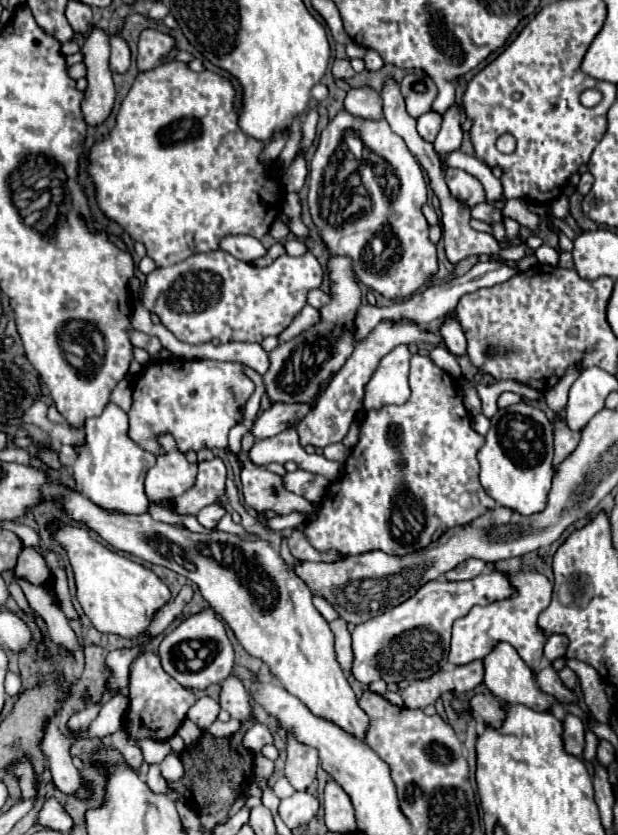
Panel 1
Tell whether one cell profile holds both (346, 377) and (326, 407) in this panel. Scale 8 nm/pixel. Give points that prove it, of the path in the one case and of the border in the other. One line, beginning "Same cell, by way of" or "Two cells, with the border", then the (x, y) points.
Same cell, by way of (332, 390)

